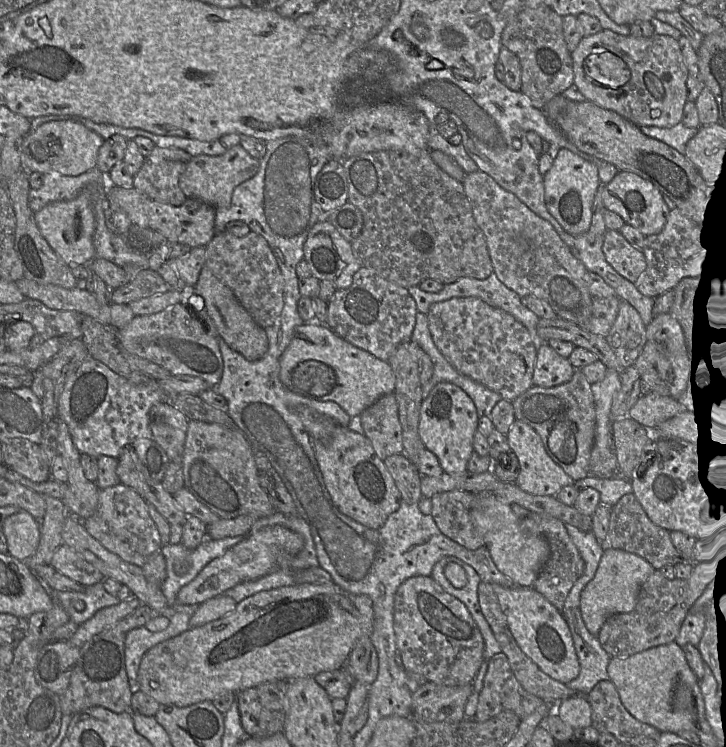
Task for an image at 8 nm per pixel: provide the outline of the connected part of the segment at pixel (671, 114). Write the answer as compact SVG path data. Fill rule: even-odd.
M609 29L584 36L571 53L574 73L573 84L587 101L615 111L623 118L641 126L672 127L682 121L687 99L686 81L689 71L679 42L668 35L654 33L649 37L620 35ZM610 51L622 58L630 70L630 79L618 88L602 87L588 82L583 70L585 58L596 52Z

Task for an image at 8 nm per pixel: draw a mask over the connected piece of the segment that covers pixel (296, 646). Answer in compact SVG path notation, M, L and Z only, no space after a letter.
M333 581L326 584L295 584L259 592L238 602L234 611L217 620L204 624L165 640L150 648L143 656L138 670L138 687L151 696L160 705L188 707L203 701L214 701L217 697L228 692L238 693L248 688L273 681L304 677L314 677L319 672L344 670L355 643L363 636L370 636L373 630L374 612L372 600L366 595L355 595L340 588Z

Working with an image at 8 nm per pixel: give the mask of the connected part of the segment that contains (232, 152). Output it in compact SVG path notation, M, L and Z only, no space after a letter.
M239 144L219 156L192 157L179 177L179 187L186 198L201 200L215 208L228 208L234 189L253 178L260 161L251 157Z

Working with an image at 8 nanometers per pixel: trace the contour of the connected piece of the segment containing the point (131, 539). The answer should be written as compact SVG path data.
M122 483L100 490L95 513L82 521L87 532L111 553L140 567L162 547L147 502L134 489Z

